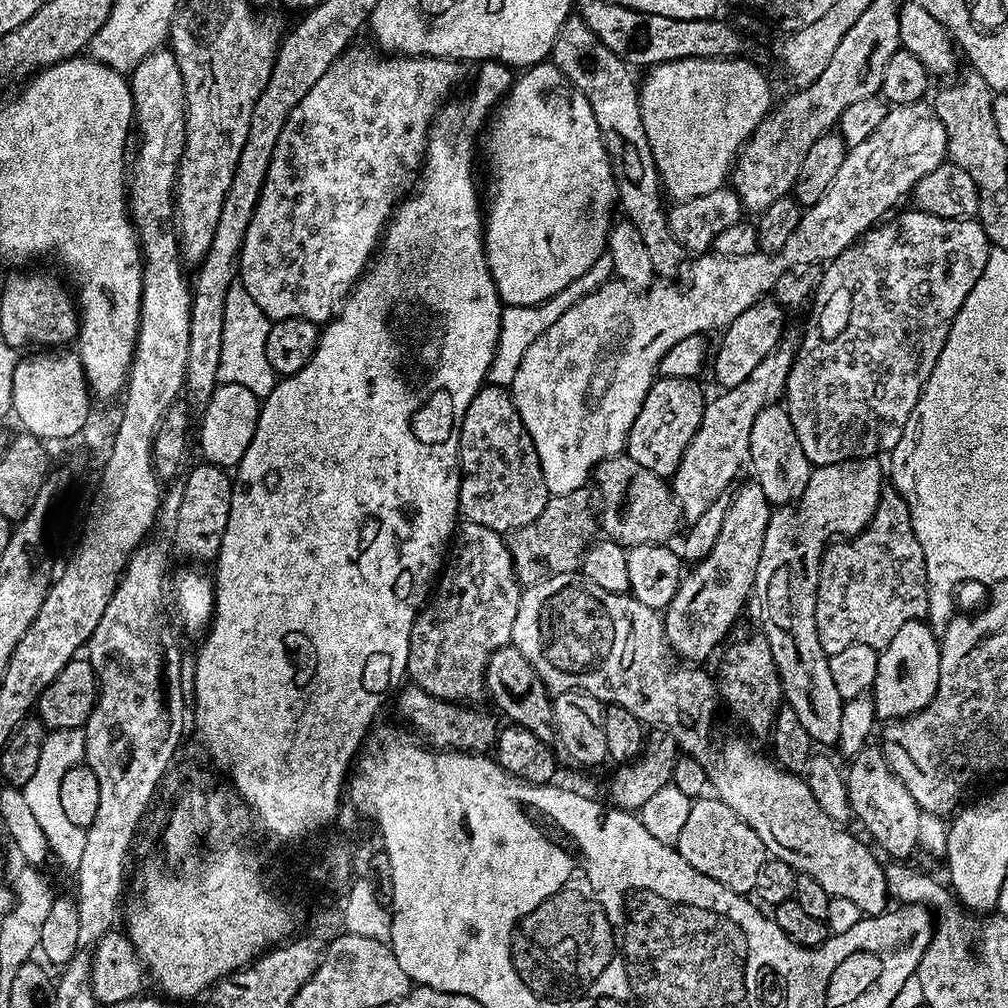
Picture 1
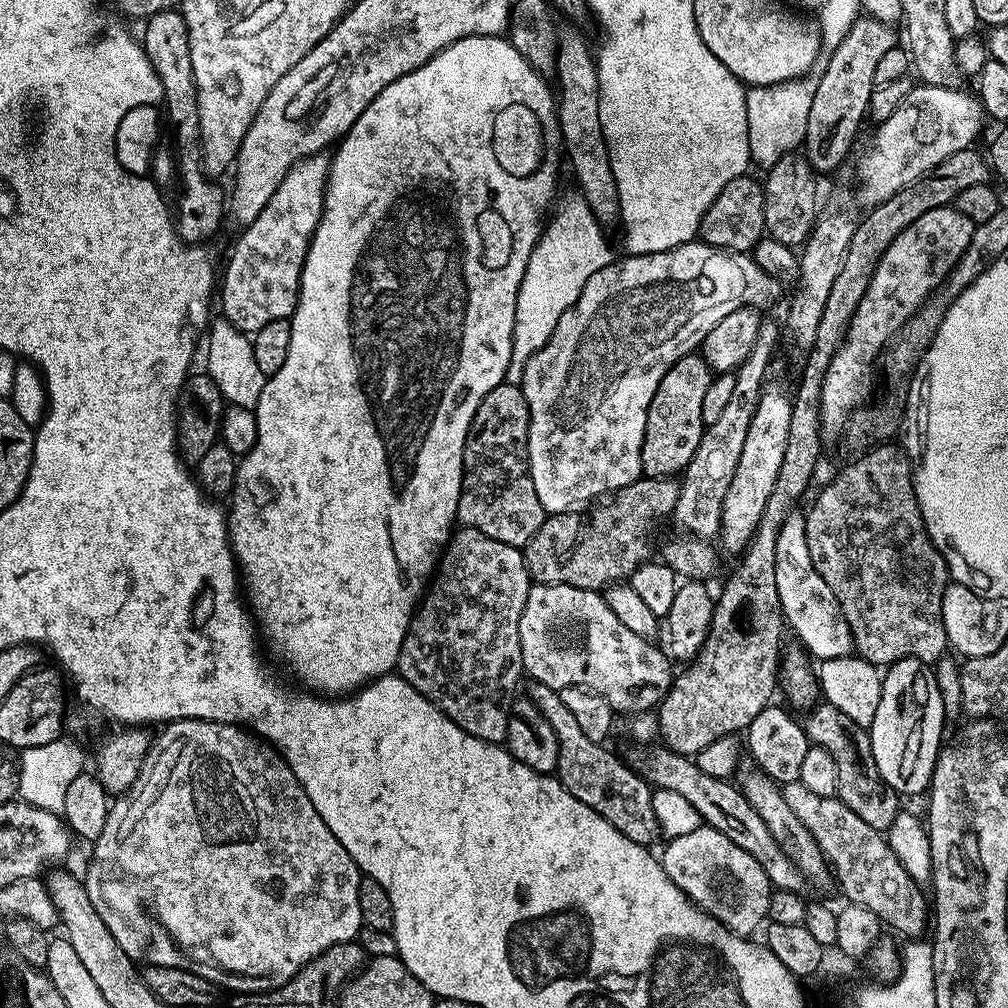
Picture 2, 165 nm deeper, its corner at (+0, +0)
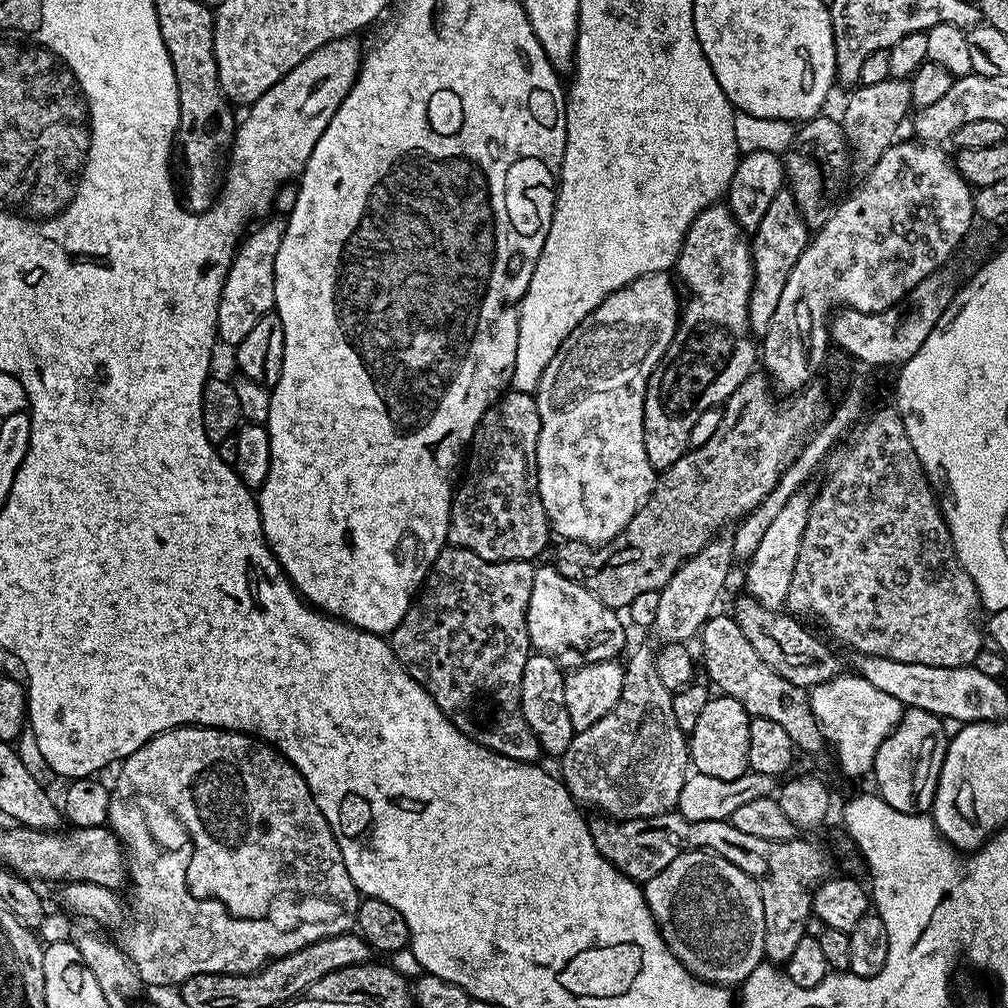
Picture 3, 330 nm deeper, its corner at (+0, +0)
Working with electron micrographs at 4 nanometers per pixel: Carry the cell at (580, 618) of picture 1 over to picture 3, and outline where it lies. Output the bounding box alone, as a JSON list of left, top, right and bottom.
[526,566,624,670]

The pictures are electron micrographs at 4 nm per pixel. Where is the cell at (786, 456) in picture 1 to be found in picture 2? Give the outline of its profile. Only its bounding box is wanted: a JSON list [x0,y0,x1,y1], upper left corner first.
[774,514,853,661]

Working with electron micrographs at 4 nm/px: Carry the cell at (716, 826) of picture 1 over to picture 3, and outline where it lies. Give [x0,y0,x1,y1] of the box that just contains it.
[643,850,765,986]

